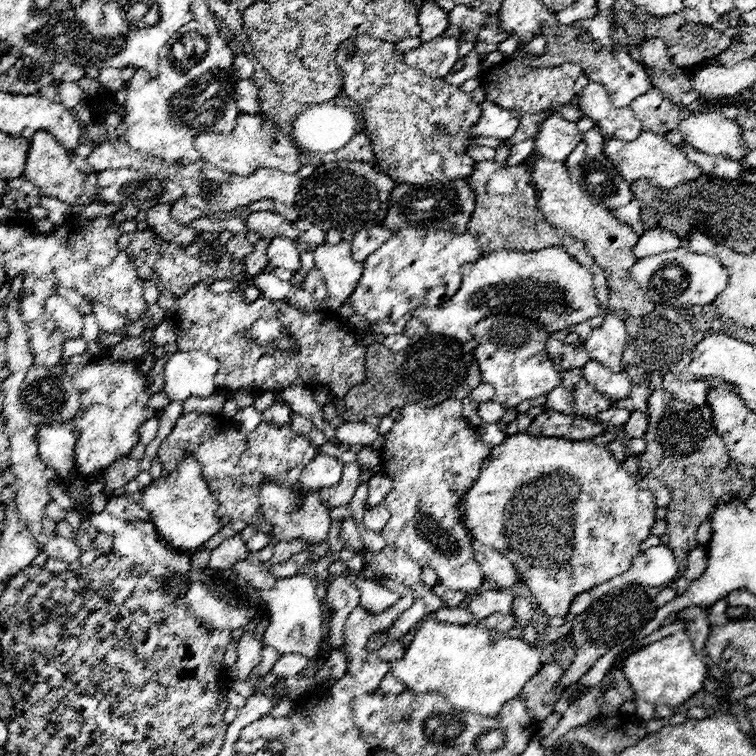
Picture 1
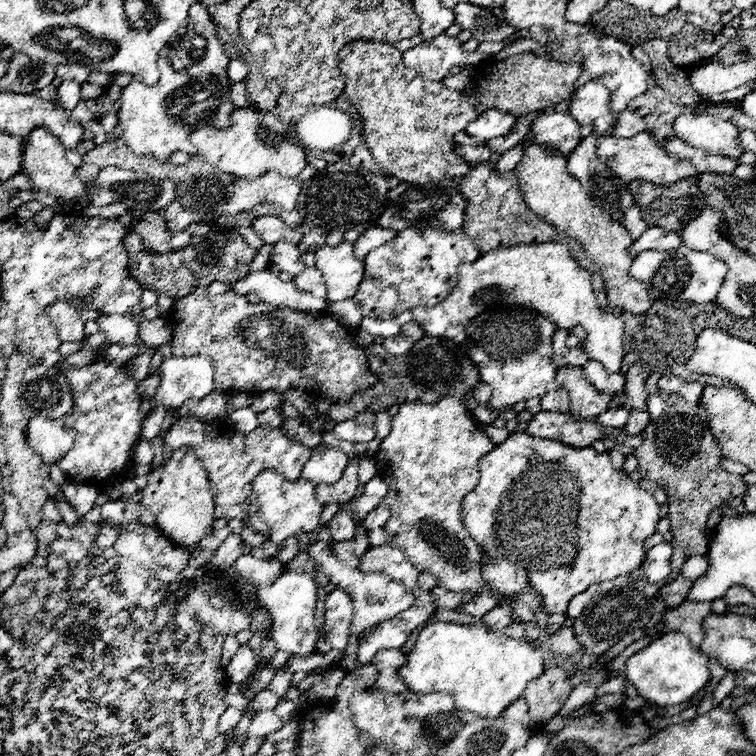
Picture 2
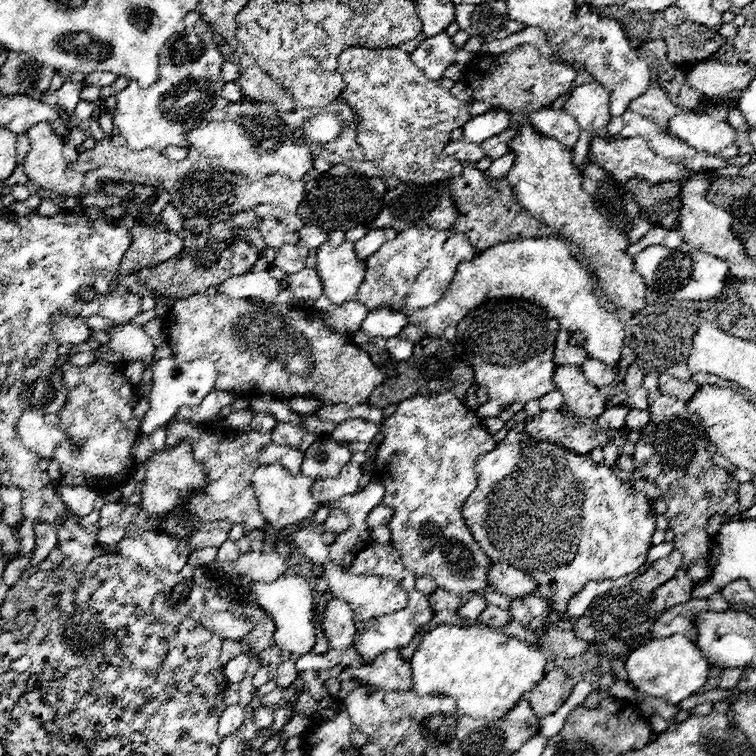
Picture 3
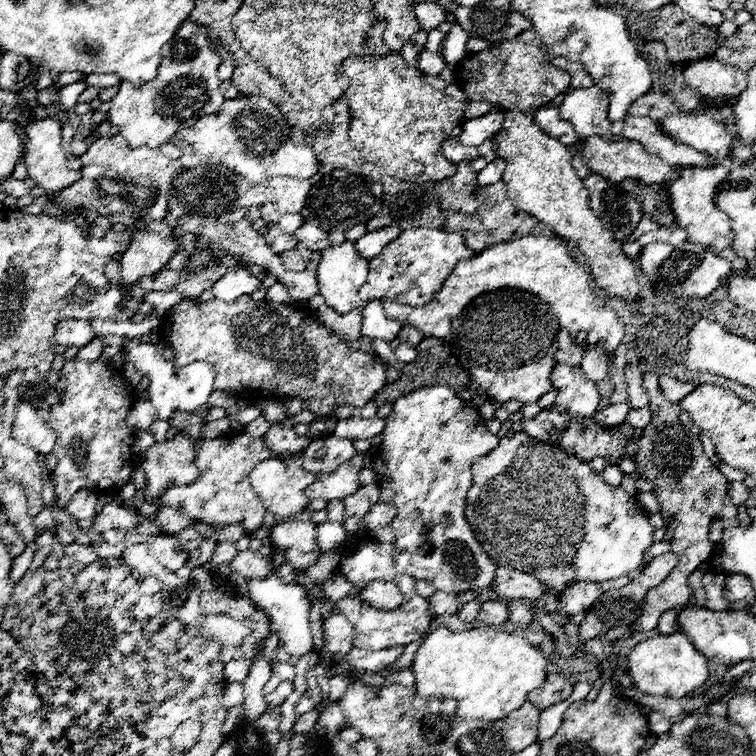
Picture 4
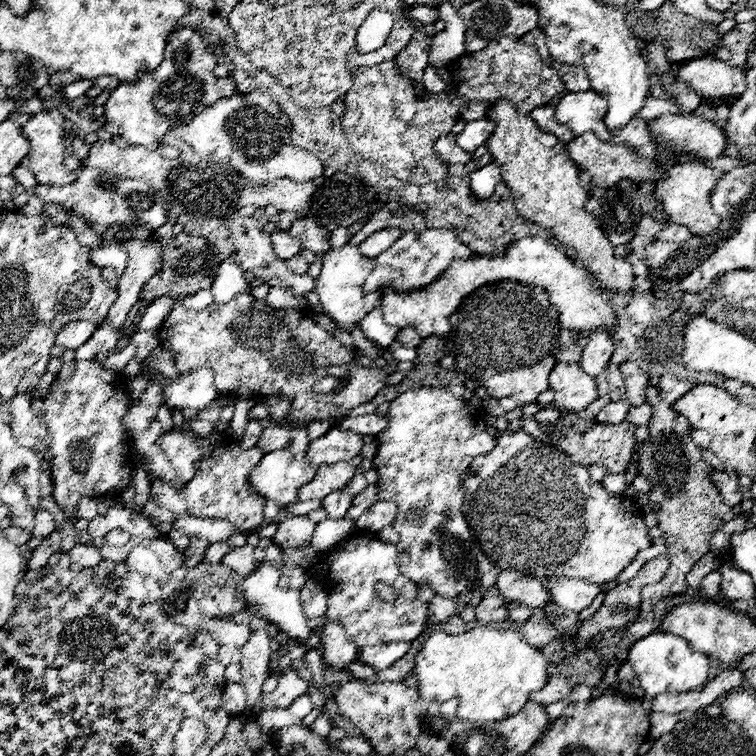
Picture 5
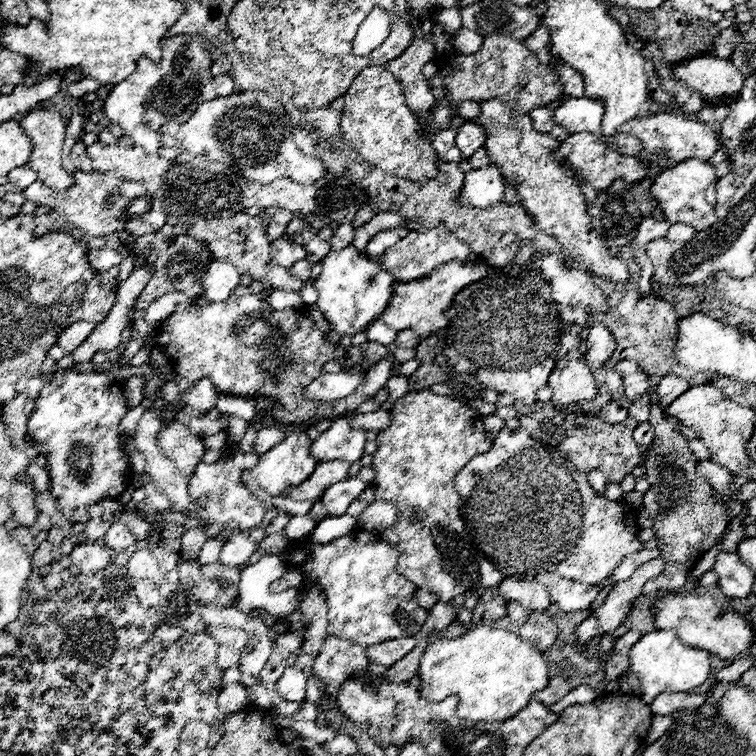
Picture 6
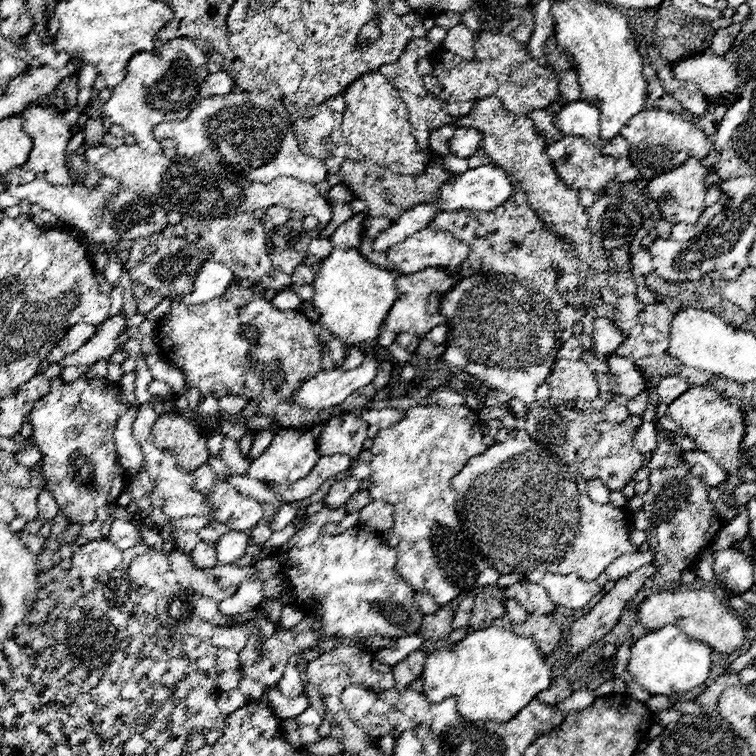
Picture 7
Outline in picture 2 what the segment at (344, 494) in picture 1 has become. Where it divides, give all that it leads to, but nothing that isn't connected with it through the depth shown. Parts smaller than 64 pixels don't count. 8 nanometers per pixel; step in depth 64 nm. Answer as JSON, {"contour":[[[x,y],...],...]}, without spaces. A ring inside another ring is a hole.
{"contour":[[[348,462],[348,466],[344,468],[344,474],[338,482],[334,484],[318,484],[314,488],[314,494],[318,498],[320,504],[342,504],[350,498],[354,498],[356,490],[358,490],[360,482],[358,482],[358,464],[356,462]]]}

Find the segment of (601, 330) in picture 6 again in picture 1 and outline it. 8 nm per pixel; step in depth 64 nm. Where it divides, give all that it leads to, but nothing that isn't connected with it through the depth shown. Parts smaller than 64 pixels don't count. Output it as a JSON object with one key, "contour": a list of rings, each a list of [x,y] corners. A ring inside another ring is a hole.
{"contour":[[[590,360],[588,366],[582,368],[582,372],[590,386],[594,386],[602,394],[608,394],[612,400],[626,398],[630,392],[630,378],[626,372],[618,372],[618,374],[608,372],[608,368],[604,368],[600,362],[594,360]]]}

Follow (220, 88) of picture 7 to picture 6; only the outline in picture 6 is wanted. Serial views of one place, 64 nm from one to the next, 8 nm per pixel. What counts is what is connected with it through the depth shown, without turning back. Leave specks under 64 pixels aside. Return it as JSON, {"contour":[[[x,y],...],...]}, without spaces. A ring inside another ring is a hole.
{"contour":[[[222,74],[222,76],[216,76],[212,80],[218,96],[230,96],[234,92],[234,80],[228,76],[228,74]]]}

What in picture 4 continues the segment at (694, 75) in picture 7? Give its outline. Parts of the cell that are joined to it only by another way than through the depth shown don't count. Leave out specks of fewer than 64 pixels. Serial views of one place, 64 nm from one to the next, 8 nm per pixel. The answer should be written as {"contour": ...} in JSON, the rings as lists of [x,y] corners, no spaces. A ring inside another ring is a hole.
{"contour":[[[698,60],[698,62],[690,64],[690,66],[686,66],[682,76],[696,92],[700,92],[702,96],[708,96],[708,98],[736,96],[742,90],[746,90],[746,72],[742,72],[742,70],[734,68],[734,66],[724,66],[718,60]]]}

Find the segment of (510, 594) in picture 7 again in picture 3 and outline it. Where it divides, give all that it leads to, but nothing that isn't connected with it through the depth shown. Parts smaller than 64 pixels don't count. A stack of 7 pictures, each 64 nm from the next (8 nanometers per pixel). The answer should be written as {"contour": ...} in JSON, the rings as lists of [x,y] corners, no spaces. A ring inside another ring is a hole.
{"contour":[[[492,564],[492,570],[488,572],[488,582],[496,592],[506,594],[510,598],[524,598],[528,594],[534,594],[538,588],[538,582],[522,570],[516,570],[508,564]]]}

